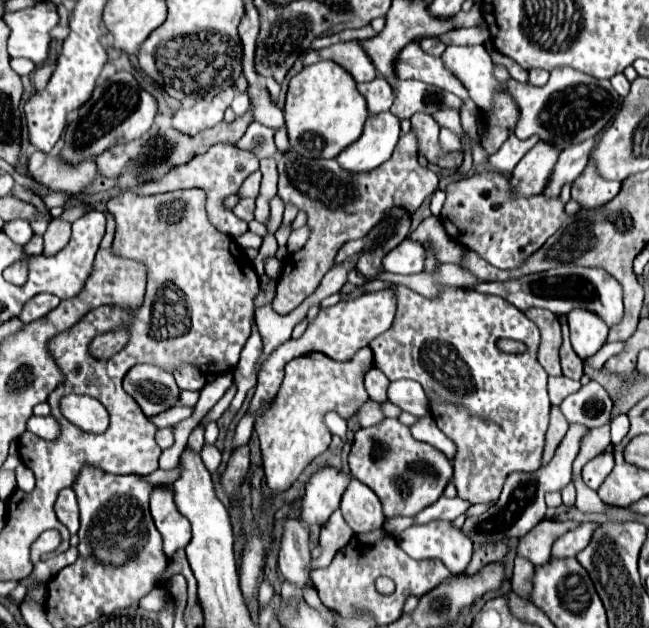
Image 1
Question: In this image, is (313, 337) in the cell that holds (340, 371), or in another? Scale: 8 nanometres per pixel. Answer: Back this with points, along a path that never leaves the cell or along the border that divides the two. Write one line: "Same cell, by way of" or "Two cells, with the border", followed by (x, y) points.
Two cells, with the border (286, 367), (288, 362), (314, 352), (326, 354), (326, 356), (329, 356), (336, 362), (349, 362), (355, 359), (356, 354), (361, 349), (370, 347)

